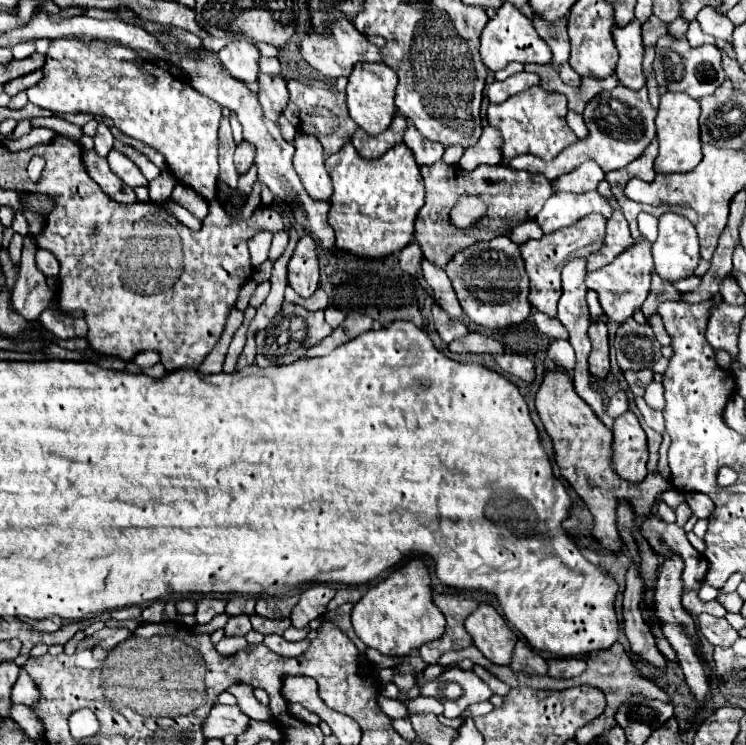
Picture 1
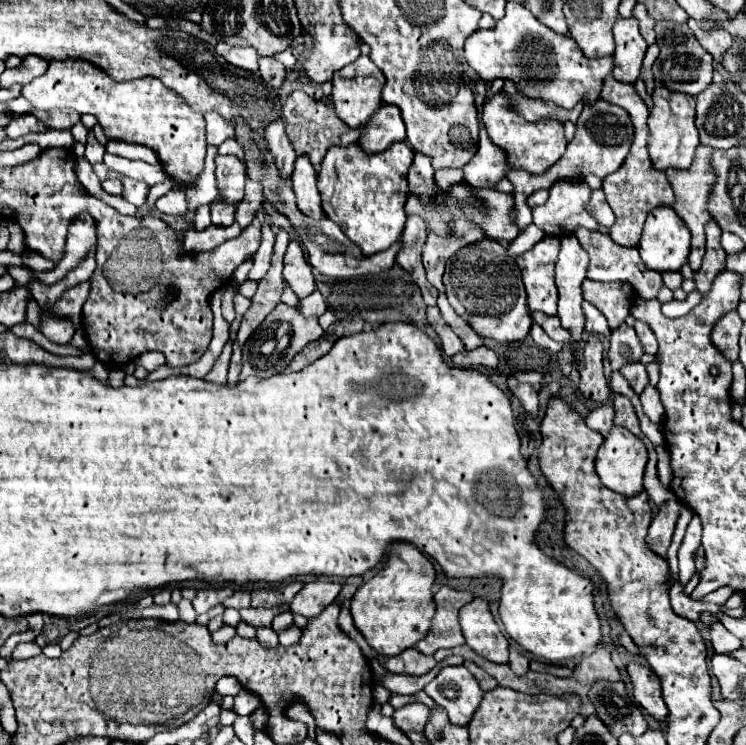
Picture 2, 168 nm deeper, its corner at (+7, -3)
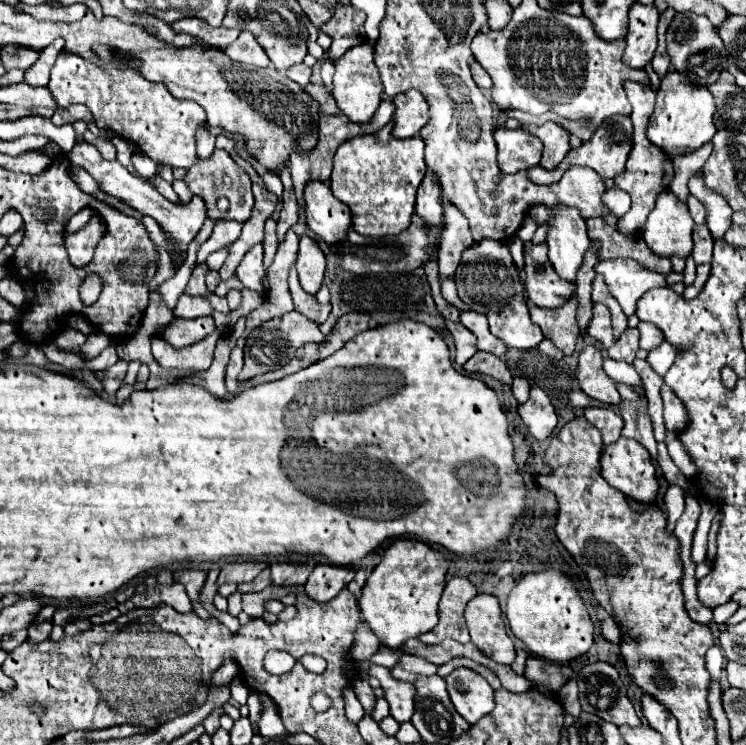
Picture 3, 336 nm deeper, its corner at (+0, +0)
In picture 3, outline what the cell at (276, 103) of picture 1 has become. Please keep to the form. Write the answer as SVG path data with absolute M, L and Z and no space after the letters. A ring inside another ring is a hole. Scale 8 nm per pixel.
M282 168L280 170L280 180L284 184L284 196L282 196L282 210L280 210L280 218L278 218L278 242L284 240L286 232L296 224L298 220L298 200L294 196L294 186L292 186L292 178L290 178L290 168Z

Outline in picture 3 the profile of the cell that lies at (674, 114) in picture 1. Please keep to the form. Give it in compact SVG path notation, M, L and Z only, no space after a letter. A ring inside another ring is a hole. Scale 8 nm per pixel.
M670 68L668 74L662 78L660 88L656 90L656 108L650 116L648 140L672 158L694 152L702 148L708 140L712 140L716 132L716 126L712 122L714 110L714 96L708 92L706 86L700 88L698 84L692 84L688 76L682 76L680 72Z

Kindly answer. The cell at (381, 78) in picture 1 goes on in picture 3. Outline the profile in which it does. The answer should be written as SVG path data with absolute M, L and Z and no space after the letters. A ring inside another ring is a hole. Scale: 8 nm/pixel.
M364 42L356 48L350 48L344 56L340 56L340 60L334 62L334 100L338 104L338 108L352 120L352 122L368 122L372 118L372 114L376 112L376 108L382 102L382 82L380 82L380 74L378 68L374 64L374 48L370 42Z

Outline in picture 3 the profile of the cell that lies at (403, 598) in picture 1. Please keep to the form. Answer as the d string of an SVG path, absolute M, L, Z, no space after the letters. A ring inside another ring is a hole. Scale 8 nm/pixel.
M397 538L390 544L358 598L364 620L384 646L398 650L408 638L418 638L438 624L438 600L446 584L448 568L443 554L421 541Z

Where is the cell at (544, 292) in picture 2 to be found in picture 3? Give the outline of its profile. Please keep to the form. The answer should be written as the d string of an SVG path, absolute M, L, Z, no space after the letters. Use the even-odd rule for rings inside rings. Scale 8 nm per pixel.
M524 244L524 272L526 272L526 294L528 298L542 308L558 308L562 306L572 294L574 284L560 280L556 270L550 264L538 264L534 258L536 254L548 254L546 244Z

